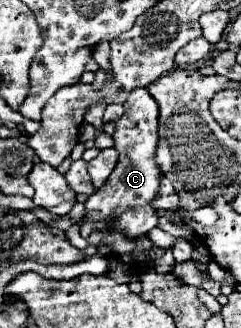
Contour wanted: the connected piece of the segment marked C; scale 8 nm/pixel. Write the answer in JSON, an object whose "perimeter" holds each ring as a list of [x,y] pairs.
{"perimeter":[[[133,90],[127,98],[125,114],[119,118],[115,124],[115,150],[119,152],[119,162],[107,182],[95,190],[95,194],[89,196],[85,202],[85,220],[109,220],[121,216],[125,210],[133,210],[145,204],[151,204],[151,200],[157,198],[159,194],[159,182],[161,182],[161,170],[155,162],[155,150],[159,142],[159,106],[155,98],[145,90]]]}

